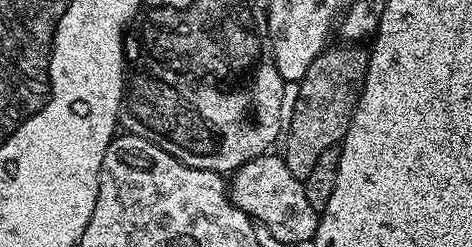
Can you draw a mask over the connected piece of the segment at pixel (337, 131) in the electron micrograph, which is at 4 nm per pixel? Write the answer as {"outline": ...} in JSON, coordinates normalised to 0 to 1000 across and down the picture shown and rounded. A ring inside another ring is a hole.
{"outline":[[[763,182],[697,186],[648,279],[631,340],[631,393],[619,478],[606,498],[606,563],[597,636],[623,700],[644,729],[657,717],[665,668],[682,619],[701,595],[718,595],[742,522],[742,490],[754,453],[763,381],[780,291],[780,206]]]}

